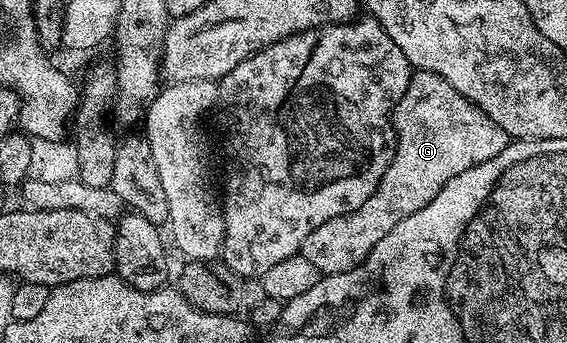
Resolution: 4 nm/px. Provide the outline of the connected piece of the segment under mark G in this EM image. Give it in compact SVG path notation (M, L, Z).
M426 70L410 73L407 92L403 92L403 100L393 109L393 130L397 133L397 147L371 200L359 204L355 212L319 224L319 228L303 240L300 253L319 268L322 276L351 272L351 268L363 264L371 248L375 248L399 220L407 220L407 216L419 212L419 208L427 208L427 204L439 196L447 180L459 176L459 172L467 172L467 168L475 168L475 164L483 164L483 160L491 160L491 156L499 156L511 141L509 134L503 132L487 112L467 100L467 96L455 92L443 76Z

